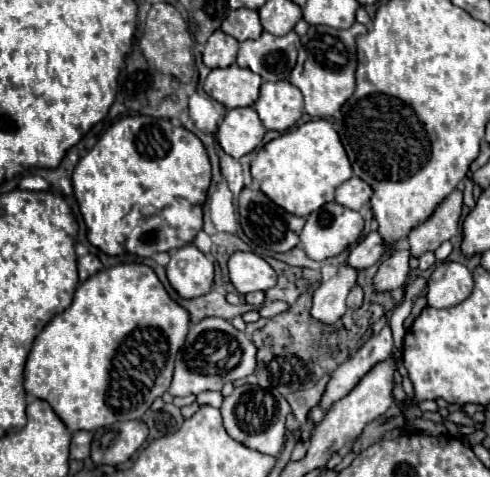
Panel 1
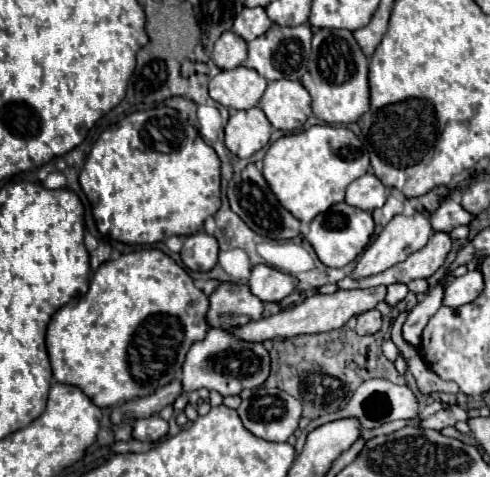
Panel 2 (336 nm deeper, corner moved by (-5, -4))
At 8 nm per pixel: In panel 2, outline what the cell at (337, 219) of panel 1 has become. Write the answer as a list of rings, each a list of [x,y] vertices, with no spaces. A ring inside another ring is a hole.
[[[336,203],[332,205],[326,213],[320,213],[312,223],[310,223],[310,231],[306,235],[308,243],[314,247],[318,259],[326,265],[326,267],[344,267],[350,261],[354,261],[370,243],[370,237],[374,233],[374,221],[372,215],[368,211],[356,209],[348,203]]]

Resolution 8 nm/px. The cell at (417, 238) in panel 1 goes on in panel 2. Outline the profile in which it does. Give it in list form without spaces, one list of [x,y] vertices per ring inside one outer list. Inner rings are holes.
[[[434,233],[420,251],[412,253],[406,261],[390,267],[388,271],[370,277],[368,281],[370,285],[392,285],[392,283],[410,283],[414,279],[428,279],[446,261],[450,245],[452,241],[448,233]]]

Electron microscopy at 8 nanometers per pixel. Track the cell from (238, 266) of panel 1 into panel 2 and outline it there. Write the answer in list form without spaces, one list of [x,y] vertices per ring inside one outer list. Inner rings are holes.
[[[256,265],[252,269],[248,285],[250,285],[250,291],[260,301],[280,303],[284,297],[288,297],[296,289],[298,279],[290,273],[274,269],[270,265]]]

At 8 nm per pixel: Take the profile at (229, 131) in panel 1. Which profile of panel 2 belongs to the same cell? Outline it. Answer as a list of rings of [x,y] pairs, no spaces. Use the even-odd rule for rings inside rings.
[[[252,107],[248,111],[234,111],[224,131],[226,131],[226,147],[234,155],[246,159],[252,157],[256,151],[260,151],[270,141],[272,125],[262,109]]]

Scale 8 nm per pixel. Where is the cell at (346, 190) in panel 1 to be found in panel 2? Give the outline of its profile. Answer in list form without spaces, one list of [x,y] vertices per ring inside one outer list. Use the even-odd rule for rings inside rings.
[[[366,173],[346,189],[346,203],[362,211],[374,211],[382,207],[386,203],[386,197],[386,187],[374,173]]]

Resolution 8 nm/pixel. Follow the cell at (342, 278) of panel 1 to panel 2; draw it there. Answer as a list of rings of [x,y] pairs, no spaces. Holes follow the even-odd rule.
[[[414,211],[414,215],[402,215],[402,213],[394,215],[390,219],[390,223],[382,229],[382,233],[374,239],[374,243],[360,255],[358,265],[354,269],[354,277],[362,279],[362,277],[370,277],[370,275],[378,275],[378,273],[386,271],[388,267],[404,261],[410,253],[422,249],[428,243],[430,235],[432,235],[430,221],[420,211]]]

